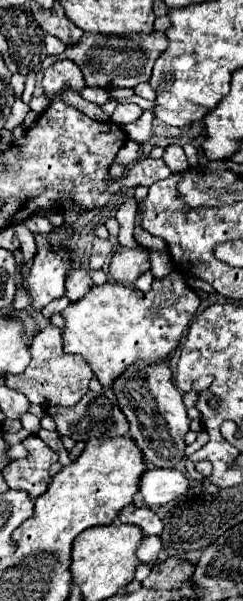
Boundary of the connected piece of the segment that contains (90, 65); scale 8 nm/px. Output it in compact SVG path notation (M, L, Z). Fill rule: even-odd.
M86 32L80 42L66 46L66 50L58 56L48 56L41 64L41 70L36 74L36 87L33 96L38 97L44 94L42 79L44 70L54 60L74 60L88 86L114 90L114 88L134 88L140 82L148 82L152 74L152 66L156 58L166 50L166 34L164 32L150 32L150 34L126 34L126 36L110 36L110 34L96 34Z

